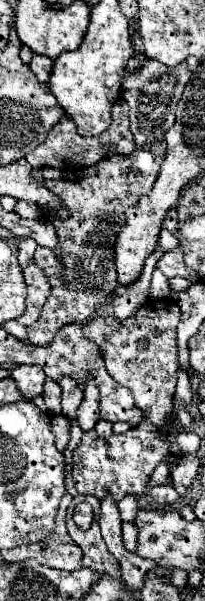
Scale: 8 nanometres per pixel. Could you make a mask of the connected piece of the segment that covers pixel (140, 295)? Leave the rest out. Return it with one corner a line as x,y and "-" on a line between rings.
157,247
157,251
153,251
153,255
145,261
145,267
143,267
143,273
141,273
141,279
137,279
137,283
133,287
117,287
115,293
115,299
112,301
114,309
114,315
121,321
125,321
127,317
133,315
133,311
137,311
141,305
147,303
147,297
149,297
149,283
151,283
151,273
155,269
155,263
157,259
163,255
165,251
161,247

